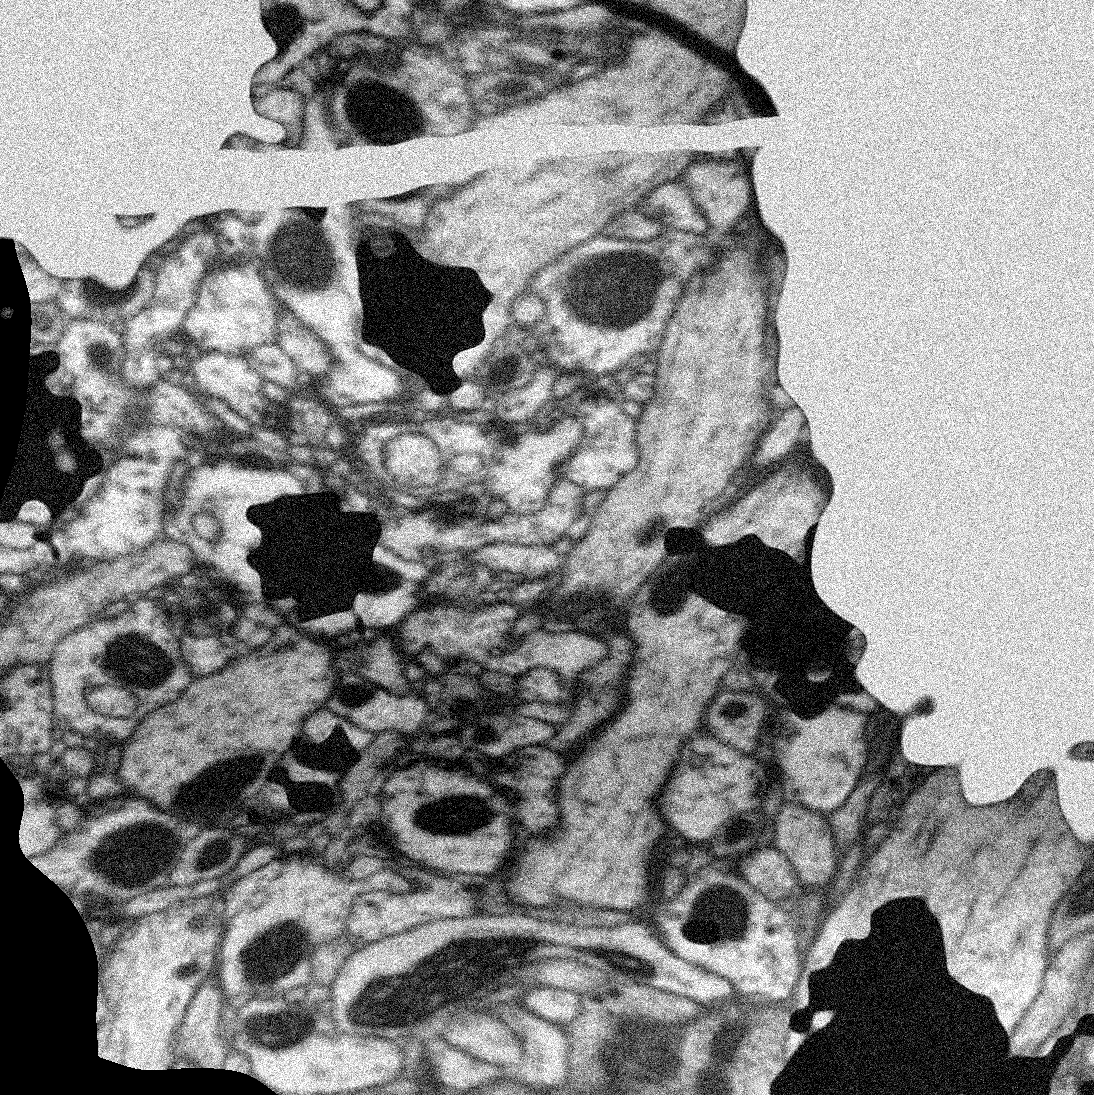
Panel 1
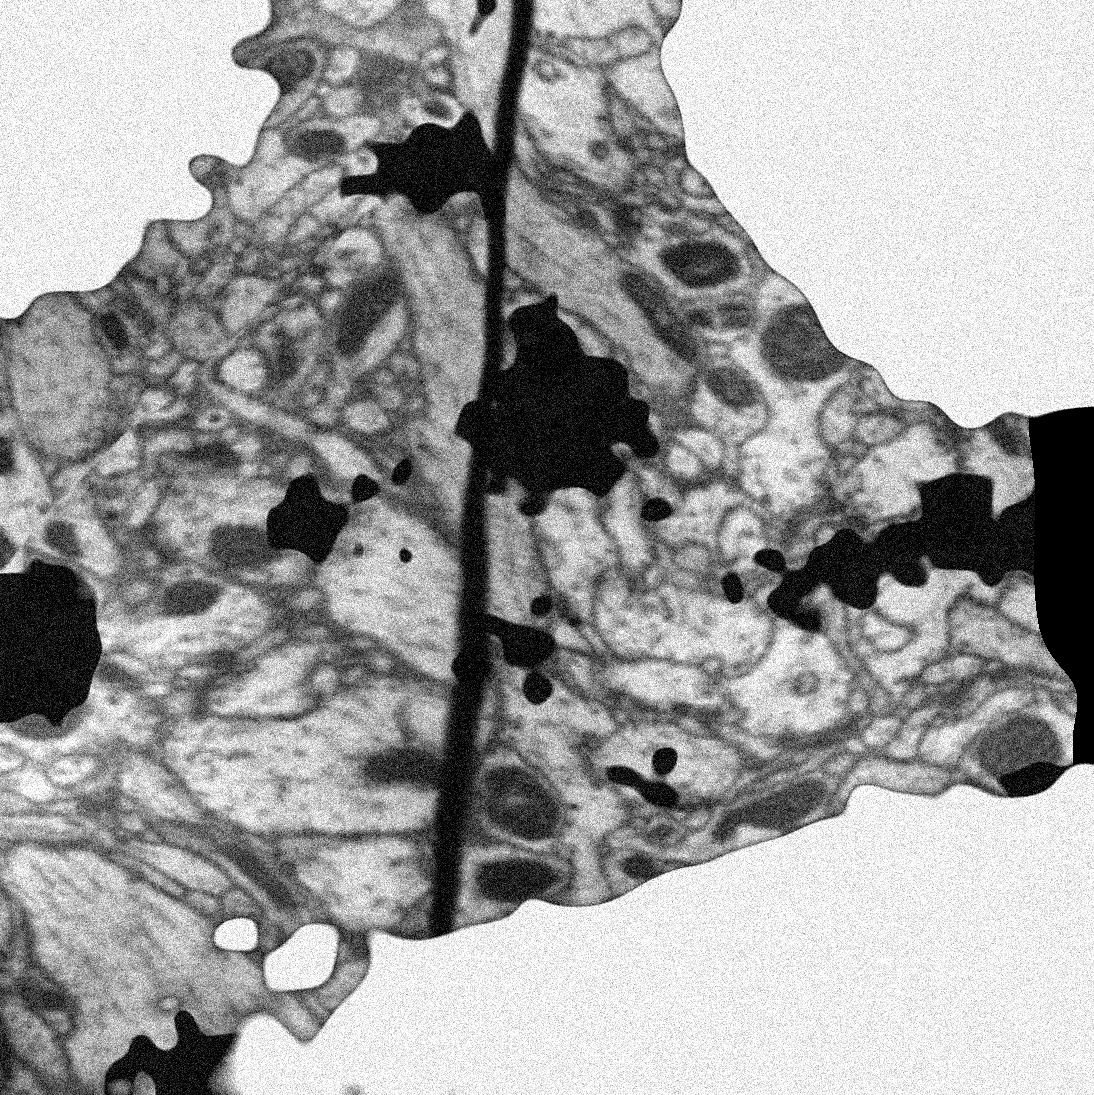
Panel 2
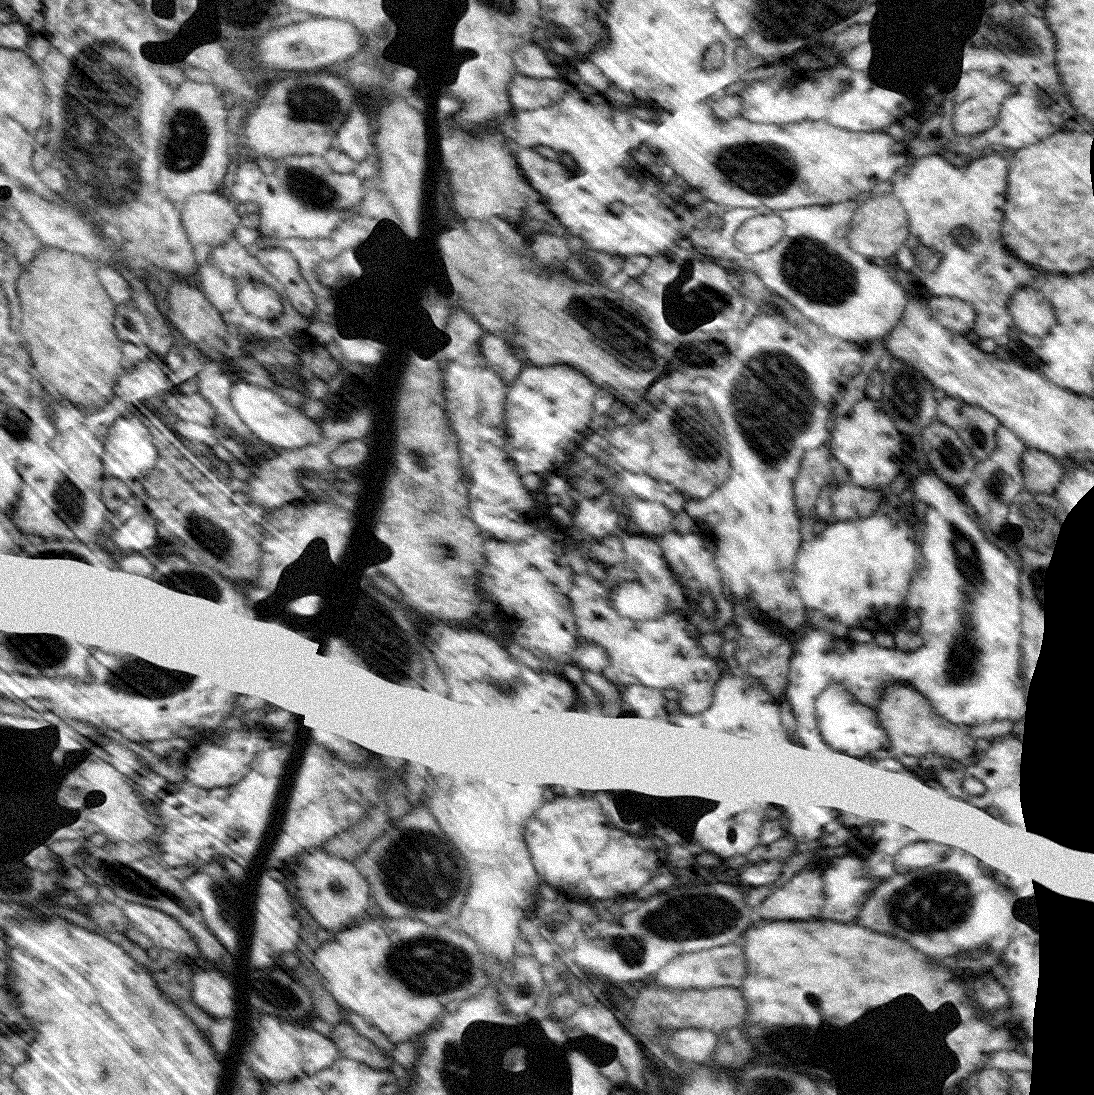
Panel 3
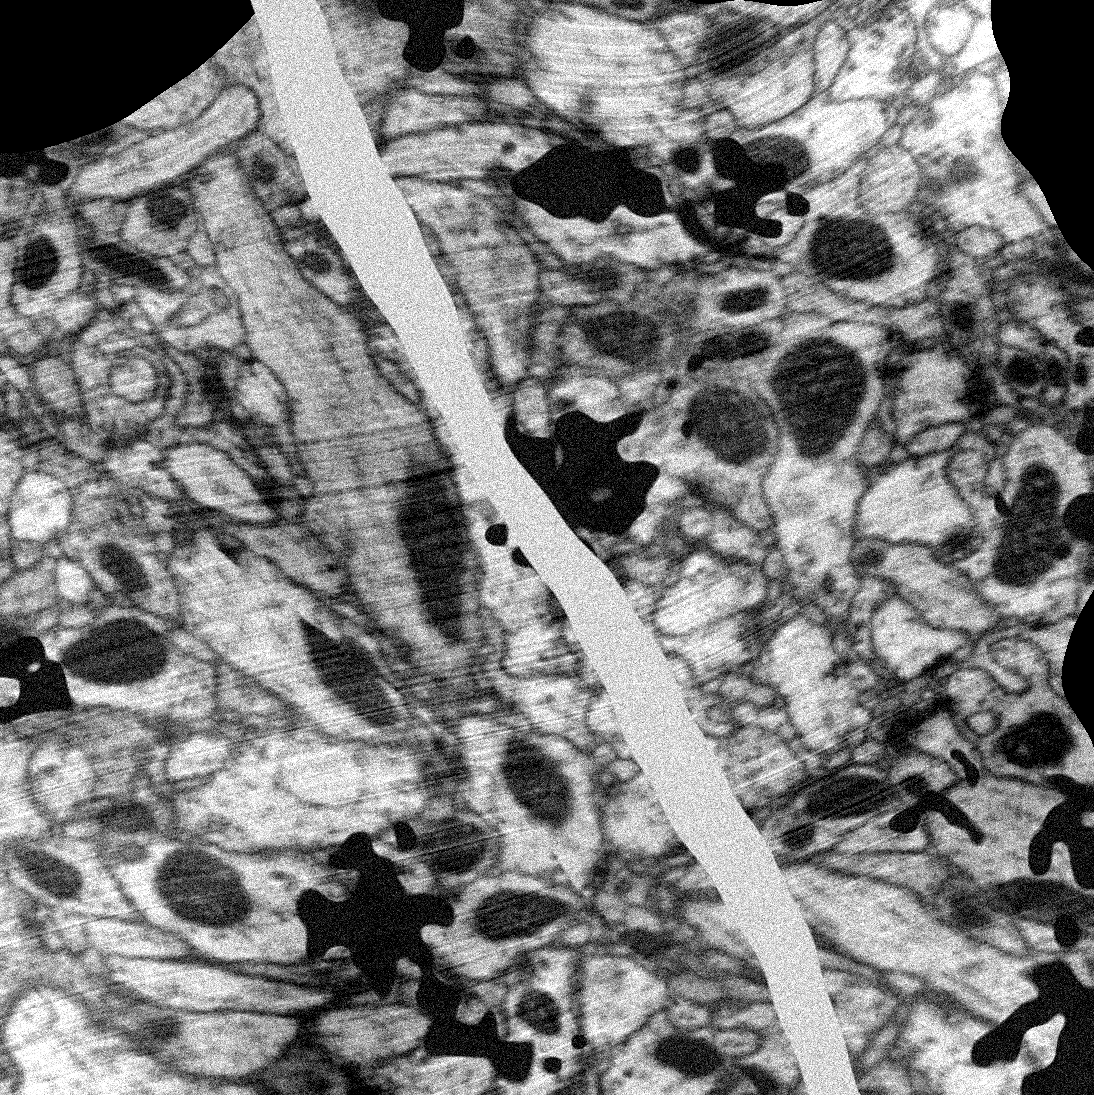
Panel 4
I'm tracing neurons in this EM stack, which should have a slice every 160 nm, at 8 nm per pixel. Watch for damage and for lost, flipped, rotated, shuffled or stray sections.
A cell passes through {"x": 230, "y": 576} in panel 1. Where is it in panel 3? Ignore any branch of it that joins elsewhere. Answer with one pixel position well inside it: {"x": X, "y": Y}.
{"x": 967, "y": 604}

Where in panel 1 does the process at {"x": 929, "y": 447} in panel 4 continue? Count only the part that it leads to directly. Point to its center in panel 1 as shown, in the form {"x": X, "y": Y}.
{"x": 272, "y": 363}

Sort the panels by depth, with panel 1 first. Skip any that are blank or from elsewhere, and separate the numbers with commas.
1, 2, 3, 4

